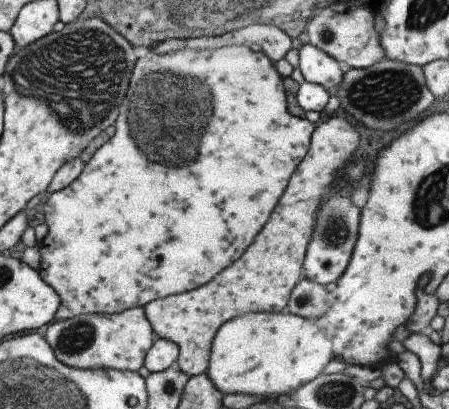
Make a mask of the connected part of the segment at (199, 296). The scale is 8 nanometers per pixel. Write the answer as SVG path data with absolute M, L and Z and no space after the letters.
M334 114L313 129L310 143L303 160L299 161L295 172L287 181L283 194L279 197L273 212L259 234L247 246L241 258L229 264L223 272L219 272L205 284L187 292L166 296L148 302L144 307L145 318L151 324L155 337L169 340L178 346L178 357L175 367L188 377L206 372L210 344L217 329L227 320L249 314L249 312L282 312L292 288L298 283L302 274L303 257L311 240L311 232L315 226L315 216L319 212L319 204L323 204L323 196L329 192L332 182L340 172L353 162L350 157L359 143L359 133L346 120Z

